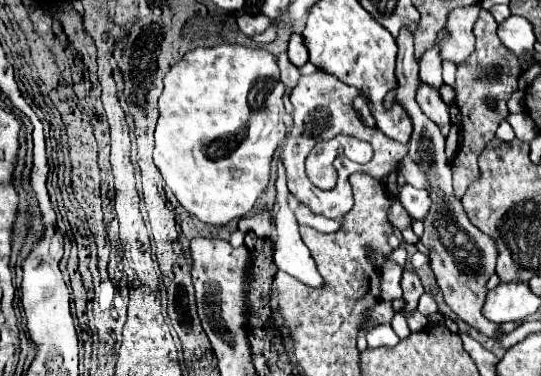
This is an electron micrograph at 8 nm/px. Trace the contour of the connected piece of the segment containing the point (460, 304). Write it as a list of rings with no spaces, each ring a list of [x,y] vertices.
[[[400,34],[400,38],[396,38],[396,42],[398,42],[398,60],[396,60],[398,94],[396,94],[396,102],[406,110],[406,114],[412,120],[412,126],[414,126],[410,142],[408,142],[408,146],[410,146],[408,158],[414,160],[420,166],[420,170],[426,174],[426,178],[430,180],[428,194],[430,194],[432,206],[430,206],[428,214],[424,216],[422,244],[430,250],[430,266],[438,278],[438,286],[444,294],[446,304],[462,320],[466,320],[470,326],[474,326],[478,332],[498,340],[502,336],[498,324],[488,322],[480,312],[480,306],[484,304],[484,298],[486,298],[486,282],[494,274],[494,266],[496,266],[496,246],[494,246],[492,238],[488,238],[484,232],[480,232],[468,220],[462,202],[454,196],[452,168],[444,156],[444,136],[440,134],[440,128],[420,110],[420,106],[416,102],[416,92],[418,92],[422,80],[418,76],[418,64],[414,60],[412,36]]]

